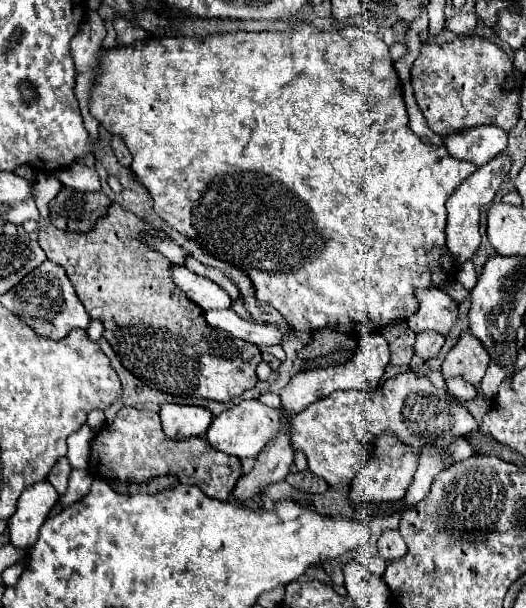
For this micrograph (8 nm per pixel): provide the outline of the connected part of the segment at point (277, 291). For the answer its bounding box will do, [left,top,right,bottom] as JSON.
[89,24,477,334]

